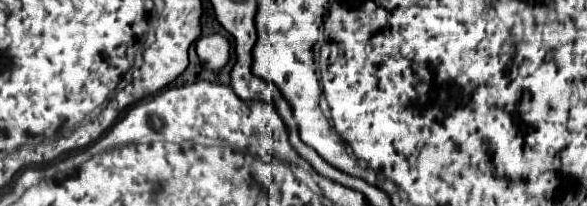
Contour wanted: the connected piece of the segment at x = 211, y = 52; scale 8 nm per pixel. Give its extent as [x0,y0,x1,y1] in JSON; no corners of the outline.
[196,33,230,71]

